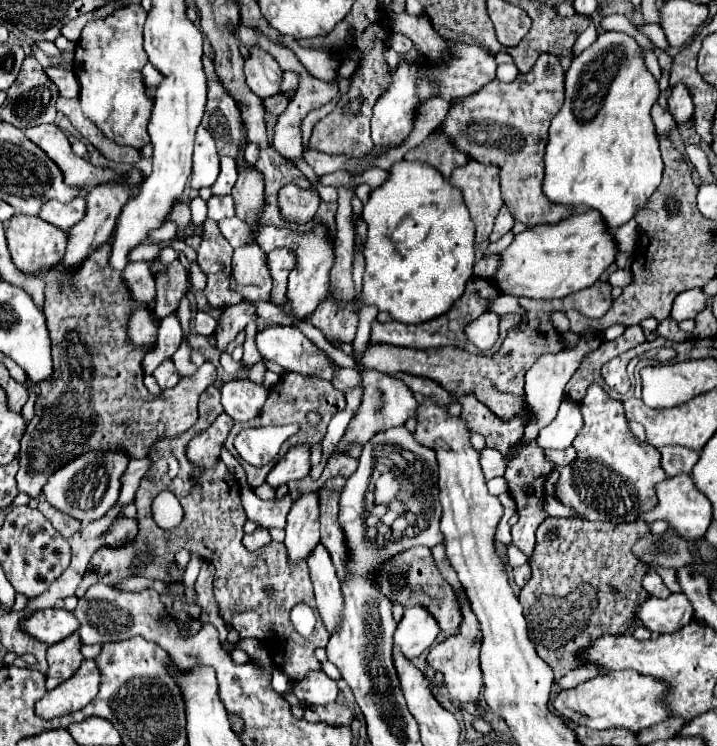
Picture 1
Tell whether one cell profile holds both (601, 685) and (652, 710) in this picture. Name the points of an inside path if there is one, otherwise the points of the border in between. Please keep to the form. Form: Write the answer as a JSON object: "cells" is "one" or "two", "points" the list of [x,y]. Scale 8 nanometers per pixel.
{"cells":"one","points":[[627,702]]}

